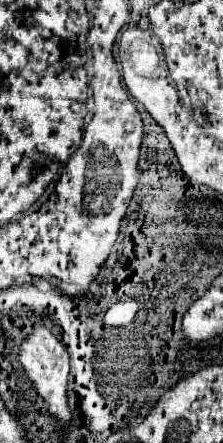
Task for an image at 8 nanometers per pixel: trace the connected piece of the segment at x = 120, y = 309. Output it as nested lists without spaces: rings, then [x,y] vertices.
[[[117,302],[105,312],[103,324],[105,326],[125,326],[135,318],[135,314],[137,314],[137,302]]]

